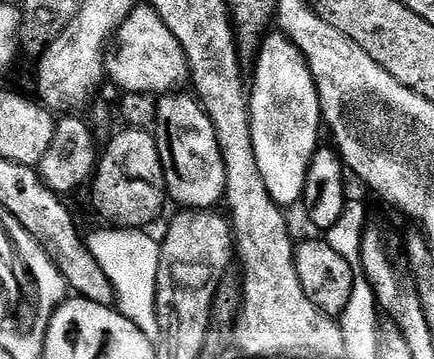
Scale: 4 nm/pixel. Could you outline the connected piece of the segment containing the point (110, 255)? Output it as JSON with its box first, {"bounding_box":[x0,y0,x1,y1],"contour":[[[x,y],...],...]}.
{"bounding_box":[84,228,162,305],"contour":[[[100,228],[90,234],[86,234],[84,246],[87,248],[87,251],[93,254],[93,257],[99,262],[103,272],[107,275],[114,288],[116,302],[121,305],[127,301],[154,302],[156,297],[156,279],[159,276],[160,269],[160,249],[162,244],[147,234],[149,232],[144,228]]]}

